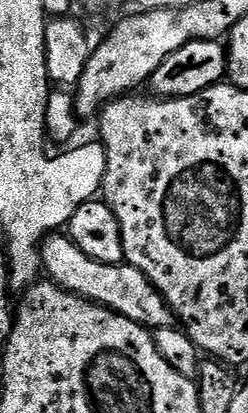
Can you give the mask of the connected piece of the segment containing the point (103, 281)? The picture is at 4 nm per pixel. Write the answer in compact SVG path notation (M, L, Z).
M64 232L50 233L41 242L41 263L48 280L61 289L97 305L104 305L112 313L123 315L150 331L167 329L174 324L172 309L159 290L147 279L147 275L143 275L143 271L128 263L108 265L91 259L91 255L84 253Z

